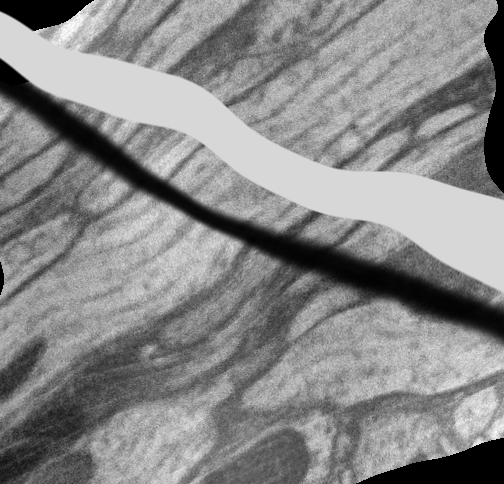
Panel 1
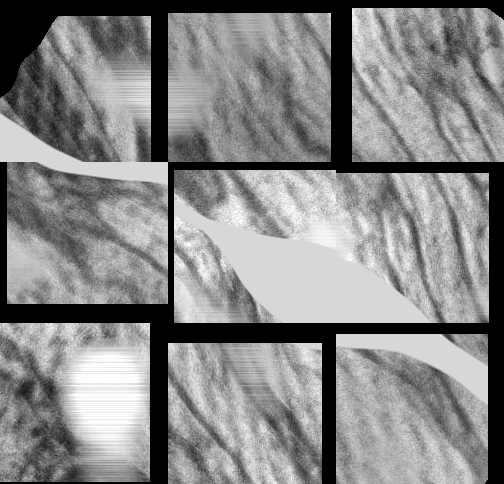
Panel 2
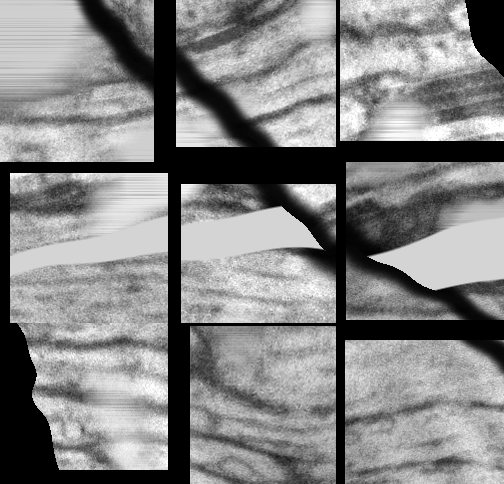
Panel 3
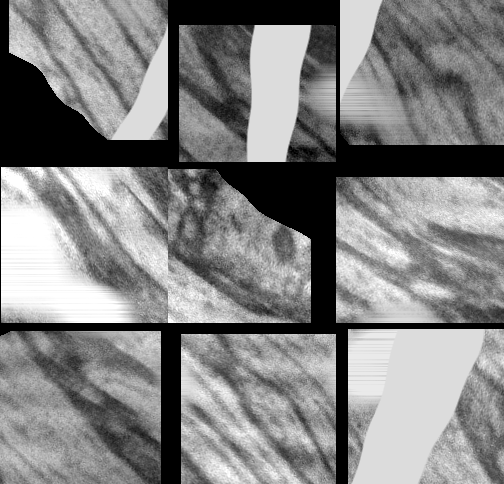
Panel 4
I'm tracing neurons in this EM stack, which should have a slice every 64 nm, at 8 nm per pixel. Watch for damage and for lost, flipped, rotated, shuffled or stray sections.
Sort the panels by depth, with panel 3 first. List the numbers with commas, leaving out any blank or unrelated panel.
3, 2, 4, 1

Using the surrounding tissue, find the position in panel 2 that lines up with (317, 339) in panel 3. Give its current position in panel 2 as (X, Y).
(361, 156)

